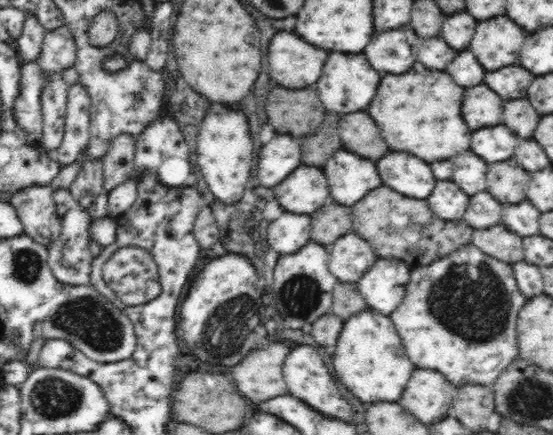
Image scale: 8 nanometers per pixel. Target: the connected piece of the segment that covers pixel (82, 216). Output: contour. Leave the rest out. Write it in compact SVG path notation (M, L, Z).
M58 189L53 192L54 202L56 203L56 213L62 222L62 235L58 243L47 246L49 250L48 265L60 283L64 285L83 285L91 284L91 266L94 260L90 253L90 233L89 228L92 224L92 217L87 209L82 208L73 198L69 189Z

